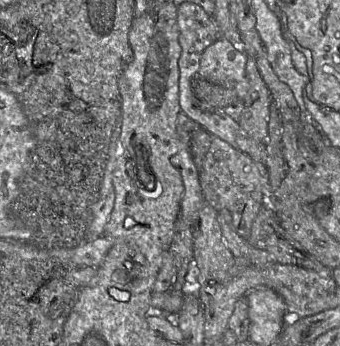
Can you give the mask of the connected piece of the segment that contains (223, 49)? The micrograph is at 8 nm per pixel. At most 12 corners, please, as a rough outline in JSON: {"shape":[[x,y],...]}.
{"shape":[[220,37],[204,50],[198,75],[235,91],[250,86],[248,54]]}

